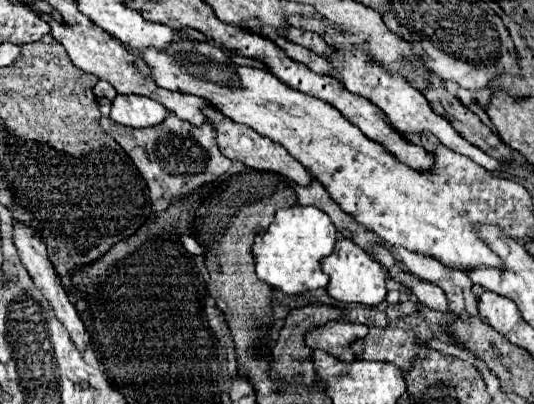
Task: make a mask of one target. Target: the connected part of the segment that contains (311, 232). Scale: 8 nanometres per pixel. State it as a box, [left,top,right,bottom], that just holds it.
[253,206,337,294]

